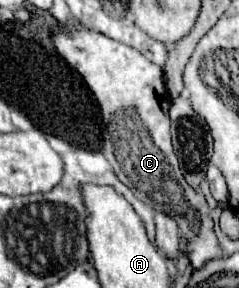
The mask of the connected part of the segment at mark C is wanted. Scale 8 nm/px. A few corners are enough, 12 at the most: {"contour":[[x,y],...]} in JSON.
{"contour":[[73,16],[53,44],[95,94],[117,178],[223,252],[179,172],[161,68]]}

